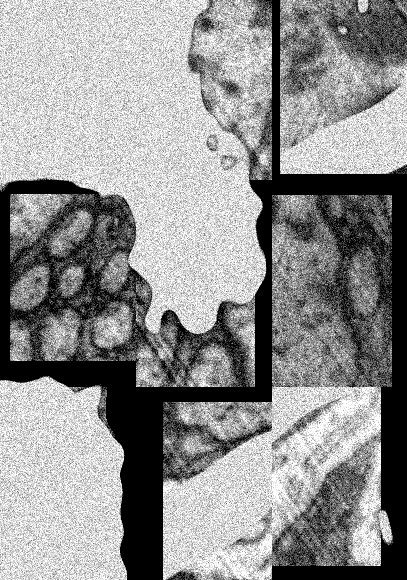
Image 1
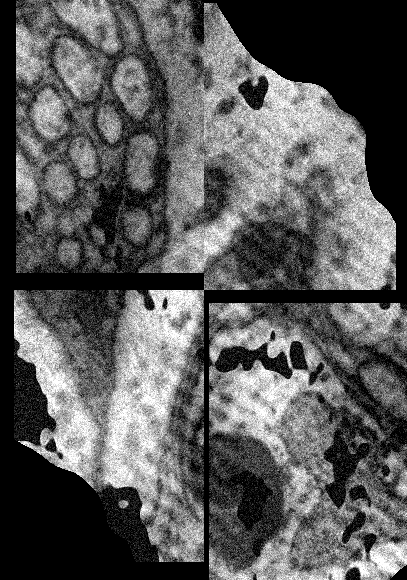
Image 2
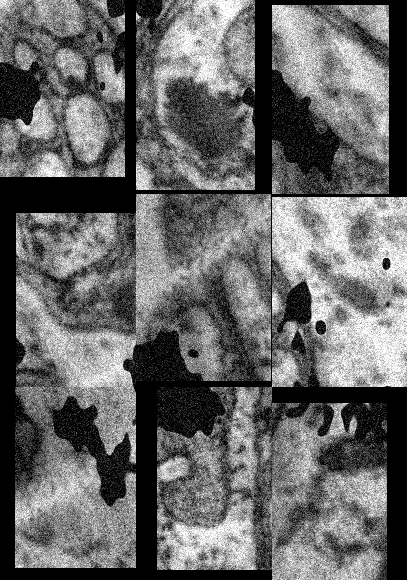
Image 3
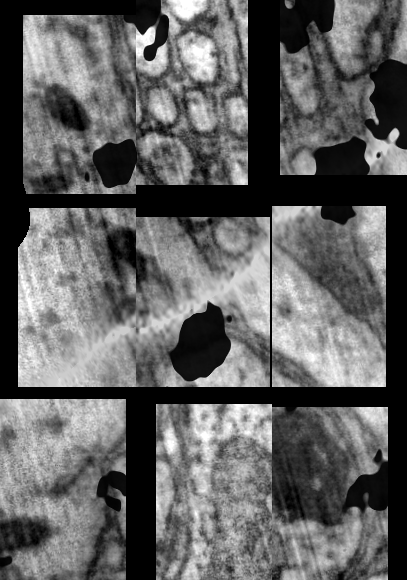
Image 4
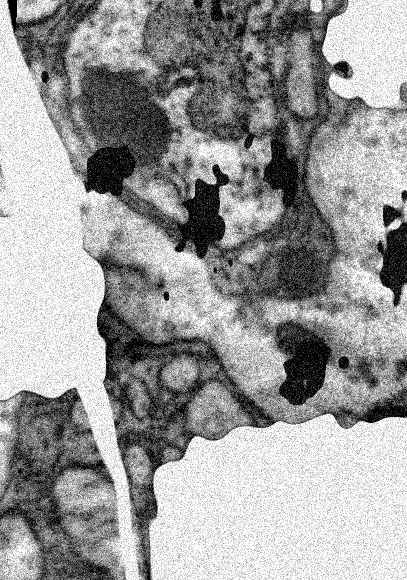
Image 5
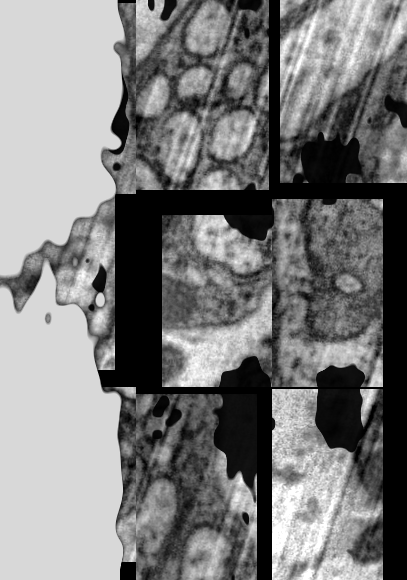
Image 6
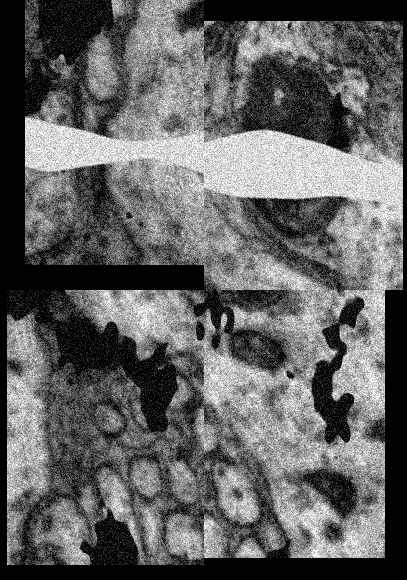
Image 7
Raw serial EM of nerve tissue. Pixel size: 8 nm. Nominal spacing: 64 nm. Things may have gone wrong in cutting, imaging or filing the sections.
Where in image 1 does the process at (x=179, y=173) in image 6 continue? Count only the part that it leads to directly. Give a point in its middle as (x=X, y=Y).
(x=60, y=329)

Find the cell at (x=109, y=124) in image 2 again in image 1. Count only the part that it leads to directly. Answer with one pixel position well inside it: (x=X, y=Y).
(x=69, y=283)

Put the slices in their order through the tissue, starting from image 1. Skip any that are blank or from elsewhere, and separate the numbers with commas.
1, 2, 7, 4, 5, 3, 6

